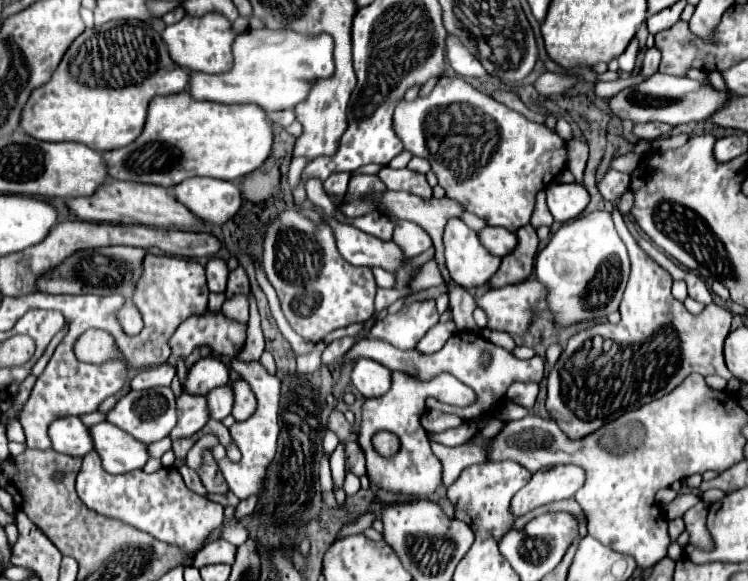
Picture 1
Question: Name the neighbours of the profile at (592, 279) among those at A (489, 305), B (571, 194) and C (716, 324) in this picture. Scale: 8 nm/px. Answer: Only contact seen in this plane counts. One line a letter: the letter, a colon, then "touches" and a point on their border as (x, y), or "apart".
A: touches (544, 292)
B: touches (572, 219)
C: touches (629, 261)

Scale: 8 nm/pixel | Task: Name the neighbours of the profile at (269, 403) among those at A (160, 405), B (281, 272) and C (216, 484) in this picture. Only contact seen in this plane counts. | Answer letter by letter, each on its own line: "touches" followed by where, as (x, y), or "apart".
A: apart
B: apart
C: touches (222, 475)

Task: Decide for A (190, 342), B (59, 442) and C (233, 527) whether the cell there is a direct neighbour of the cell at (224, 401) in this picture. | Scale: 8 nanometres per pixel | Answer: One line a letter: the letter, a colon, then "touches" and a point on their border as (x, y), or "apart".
A: apart
B: apart
C: apart

